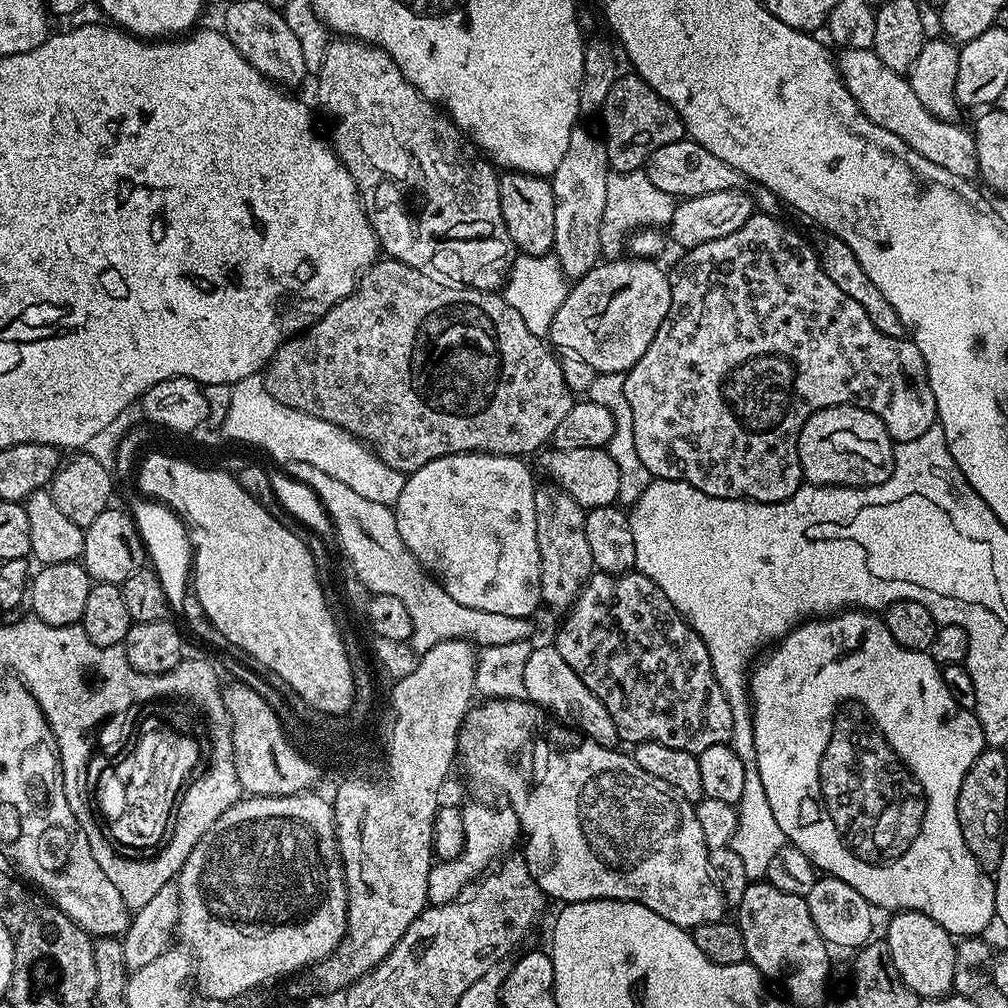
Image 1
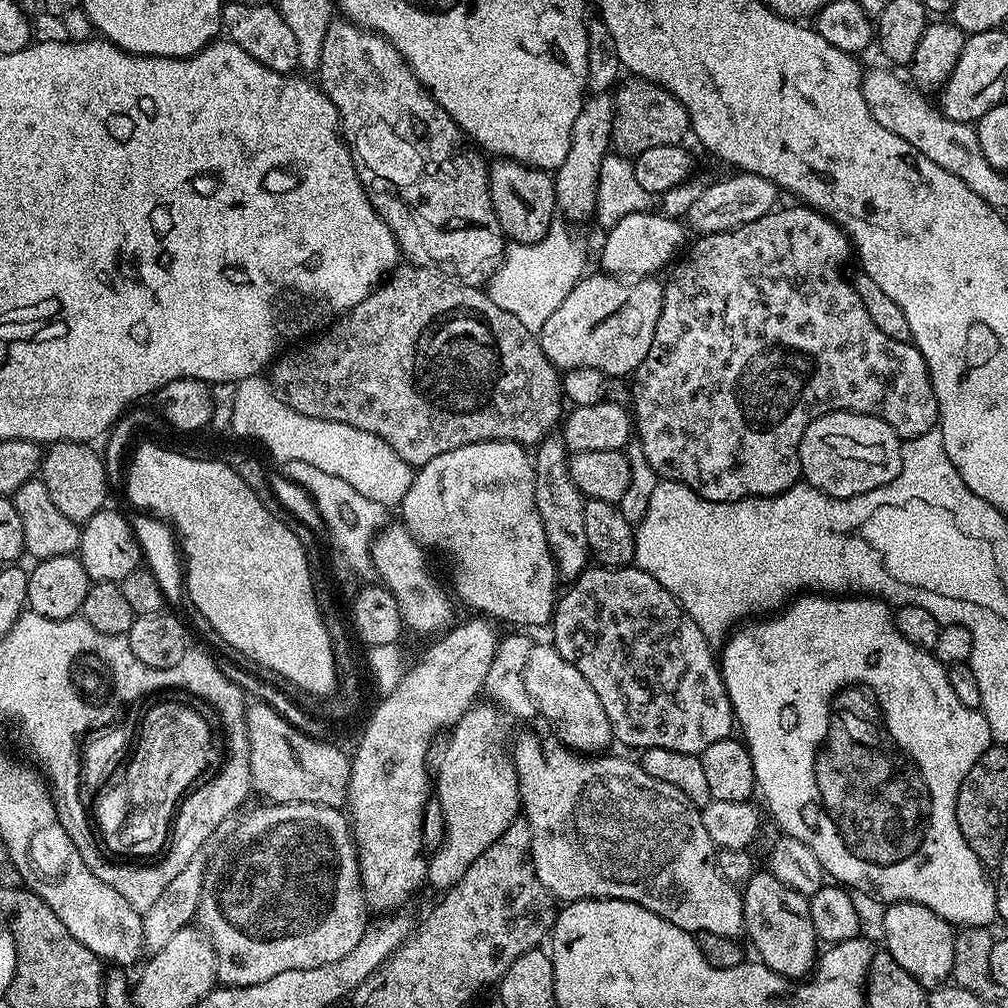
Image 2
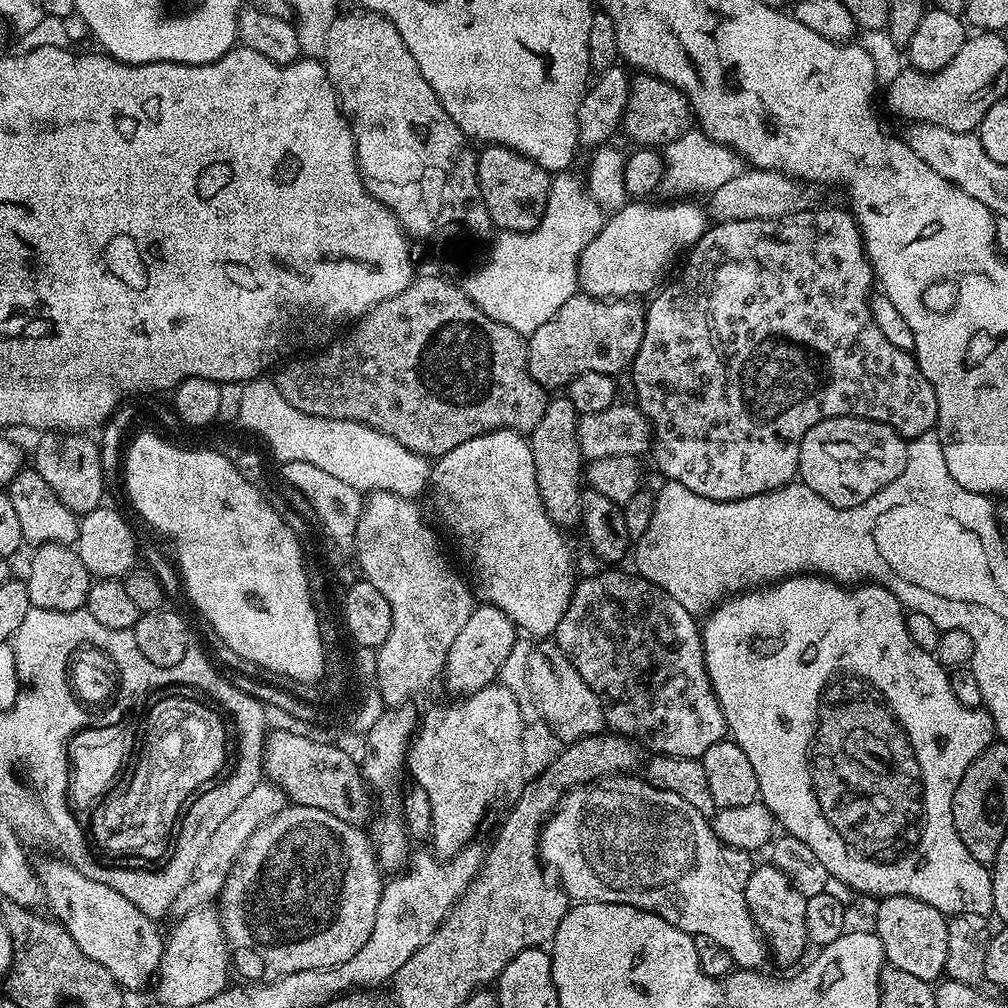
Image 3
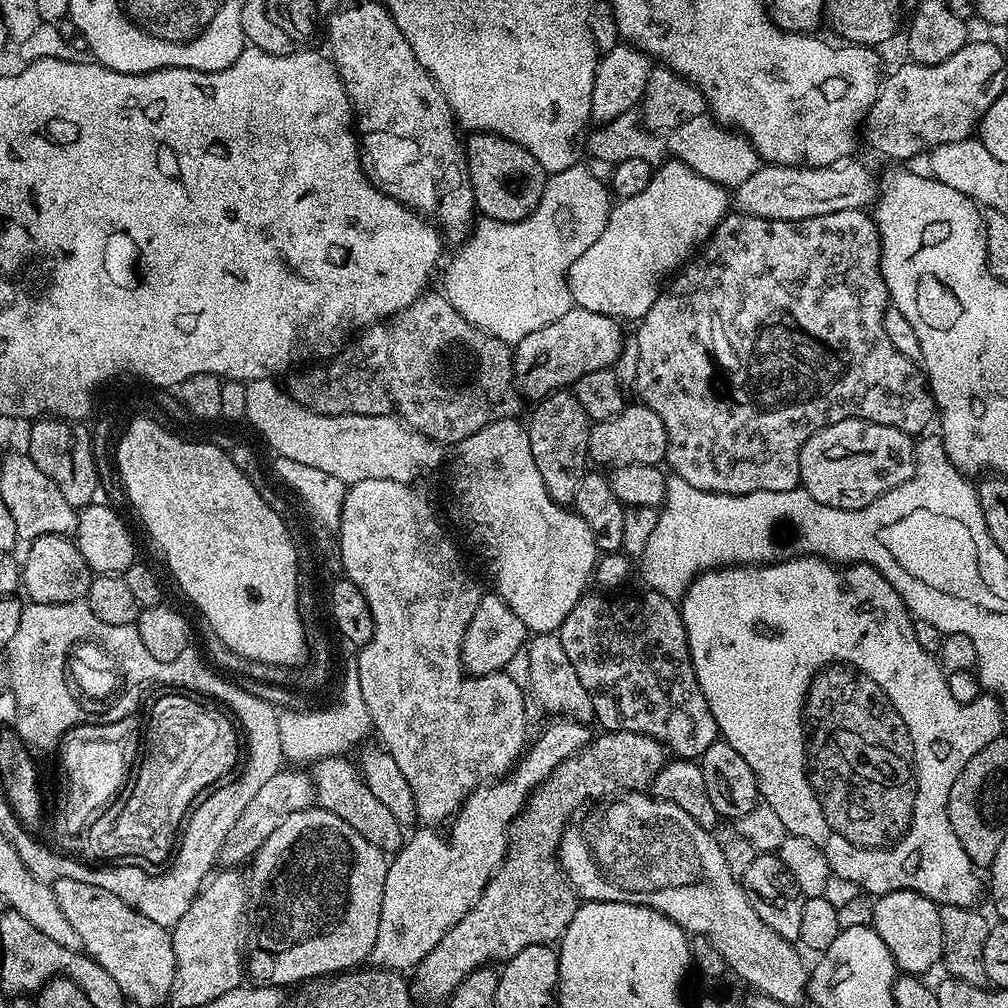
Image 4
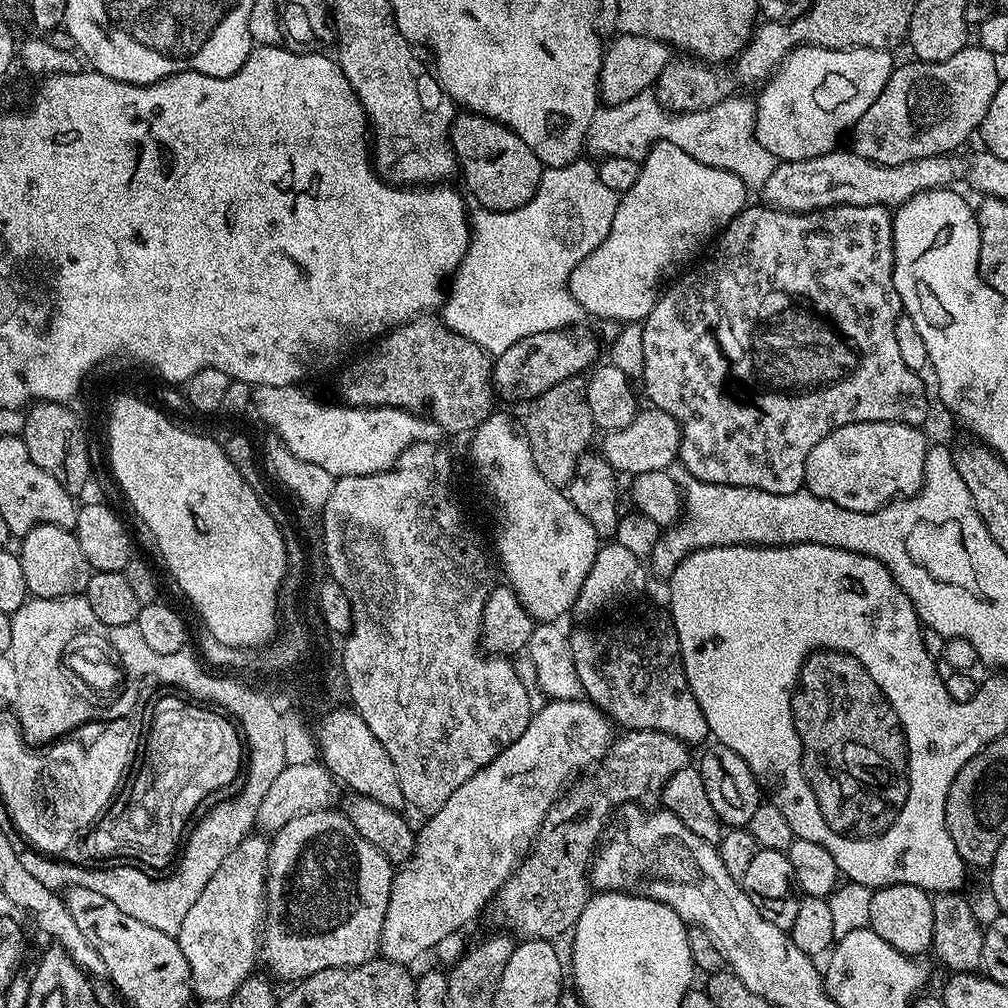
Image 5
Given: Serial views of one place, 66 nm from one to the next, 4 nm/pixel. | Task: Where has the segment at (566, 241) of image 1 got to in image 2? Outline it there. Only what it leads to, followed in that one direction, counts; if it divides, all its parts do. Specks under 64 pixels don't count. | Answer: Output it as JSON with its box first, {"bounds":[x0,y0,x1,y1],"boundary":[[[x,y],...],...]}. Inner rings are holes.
{"bounds":[554,92,615,221],"boundary":[[[598,92],[585,99],[582,110],[578,110],[578,118],[574,118],[574,130],[570,134],[570,151],[566,153],[566,162],[562,162],[562,166],[554,172],[556,207],[561,217],[569,216],[564,217],[569,221],[593,219],[599,171],[602,170],[602,160],[608,156],[612,148],[615,105],[615,99],[608,92]]]}

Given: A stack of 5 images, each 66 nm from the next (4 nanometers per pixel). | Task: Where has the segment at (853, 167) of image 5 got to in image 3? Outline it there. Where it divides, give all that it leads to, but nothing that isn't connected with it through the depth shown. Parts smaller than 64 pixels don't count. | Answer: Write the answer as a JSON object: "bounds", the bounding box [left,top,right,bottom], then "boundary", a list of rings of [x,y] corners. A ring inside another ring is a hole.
{"bounds":[706,167,817,224],"boundary":[[[749,167],[741,170],[738,178],[718,186],[718,190],[710,193],[706,212],[717,224],[739,220],[775,220],[776,217],[788,216],[791,212],[811,209],[817,203],[816,192],[815,187],[805,186],[793,177],[783,176],[781,172]]]}

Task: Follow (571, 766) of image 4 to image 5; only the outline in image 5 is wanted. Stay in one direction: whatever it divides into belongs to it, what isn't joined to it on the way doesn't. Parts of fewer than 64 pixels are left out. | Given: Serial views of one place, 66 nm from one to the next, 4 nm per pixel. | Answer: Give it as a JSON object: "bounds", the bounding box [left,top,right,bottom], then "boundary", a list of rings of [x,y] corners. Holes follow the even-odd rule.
{"bounds":[494,730,689,941],"boundary":[[[628,730],[624,737],[613,739],[612,746],[604,759],[595,765],[583,778],[577,779],[565,791],[564,795],[552,805],[546,814],[542,826],[536,832],[528,855],[510,878],[497,890],[494,897],[496,916],[505,924],[509,933],[526,940],[559,941],[559,936],[571,933],[575,928],[582,910],[586,910],[590,899],[590,868],[592,857],[605,835],[604,827],[612,816],[612,811],[619,804],[636,804],[632,806],[652,806],[659,801],[666,782],[678,774],[678,770],[689,767],[689,745],[670,734],[654,730],[637,732]]]}

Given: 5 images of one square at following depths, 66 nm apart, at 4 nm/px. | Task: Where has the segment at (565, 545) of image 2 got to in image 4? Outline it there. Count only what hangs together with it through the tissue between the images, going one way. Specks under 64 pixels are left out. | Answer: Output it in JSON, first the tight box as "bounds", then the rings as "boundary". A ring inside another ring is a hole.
{"bounds":[526,390,590,506],"boundary":[[[570,390],[551,392],[535,405],[532,417],[526,420],[528,437],[530,438],[530,454],[534,454],[534,463],[538,466],[538,474],[542,474],[542,482],[554,498],[554,502],[565,506],[572,504],[576,487],[589,467],[588,430],[590,421],[586,410],[578,398]]]}

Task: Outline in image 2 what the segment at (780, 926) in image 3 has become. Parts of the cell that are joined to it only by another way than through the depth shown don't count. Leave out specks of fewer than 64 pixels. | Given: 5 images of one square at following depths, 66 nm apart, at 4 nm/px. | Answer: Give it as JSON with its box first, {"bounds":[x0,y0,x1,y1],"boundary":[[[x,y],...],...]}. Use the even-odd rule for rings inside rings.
{"bounds":[742,870,818,980],"boundary":[[[756,870],[742,885],[742,899],[744,901],[744,932],[752,939],[753,950],[760,955],[757,956],[759,963],[774,970],[779,976],[785,976],[788,980],[805,979],[818,960],[818,941],[814,922],[810,918],[809,897],[798,894],[798,890],[790,890],[786,882],[778,882],[778,878],[774,878],[772,872]]]}

